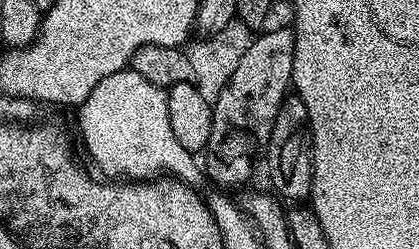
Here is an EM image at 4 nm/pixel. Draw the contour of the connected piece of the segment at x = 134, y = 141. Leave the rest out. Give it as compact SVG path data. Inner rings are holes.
M132 70L108 74L85 102L77 105L78 132L90 160L106 178L121 178L126 182L153 181L170 177L177 181L194 182L200 176L200 164L195 153L184 150L172 134L168 122L166 89L152 86L148 78L140 78Z

